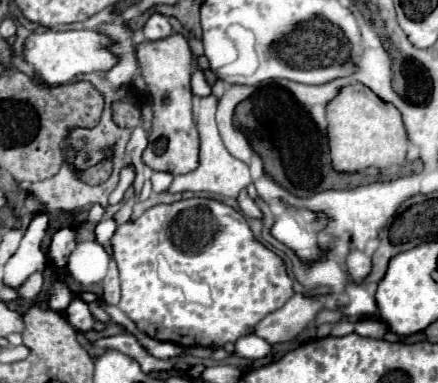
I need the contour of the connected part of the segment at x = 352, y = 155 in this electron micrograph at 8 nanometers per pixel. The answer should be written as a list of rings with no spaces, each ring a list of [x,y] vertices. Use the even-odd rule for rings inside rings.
[[[355,84],[343,88],[337,98],[327,104],[327,122],[331,164],[337,172],[351,174],[361,172],[369,166],[389,168],[405,162],[409,140],[401,114],[393,104],[377,98],[367,86]]]

